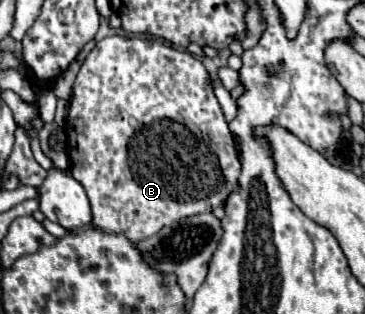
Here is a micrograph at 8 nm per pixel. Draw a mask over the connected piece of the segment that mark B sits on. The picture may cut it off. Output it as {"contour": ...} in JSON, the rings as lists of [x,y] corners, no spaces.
{"contour":[[[113,35],[113,37],[105,37],[99,43],[95,43],[95,47],[85,57],[85,61],[77,73],[77,79],[73,83],[73,95],[69,99],[69,117],[65,123],[65,133],[67,133],[65,151],[69,155],[69,163],[71,163],[71,175],[87,191],[87,197],[91,203],[91,213],[93,213],[93,223],[97,227],[101,227],[103,231],[121,231],[121,233],[129,235],[129,241],[133,241],[133,243],[139,243],[141,239],[155,235],[161,227],[167,227],[183,217],[207,213],[207,211],[213,211],[215,207],[225,205],[227,197],[239,189],[241,165],[239,165],[237,149],[231,139],[231,131],[229,131],[229,125],[225,123],[219,101],[213,93],[213,85],[209,81],[207,69],[203,67],[203,63],[197,57],[193,57],[185,51],[177,51],[169,45],[163,45],[161,41],[155,41],[155,39],[141,39],[141,37],[131,39],[131,37]]]}

